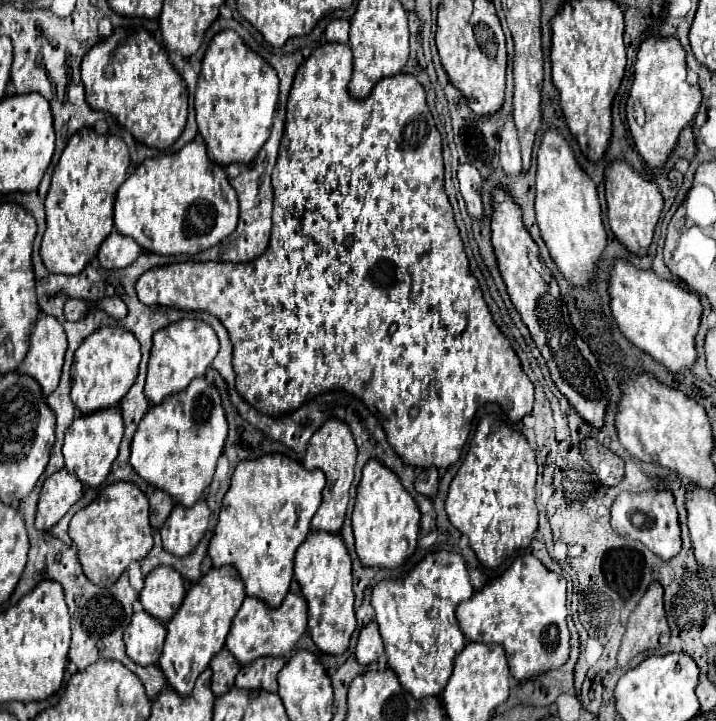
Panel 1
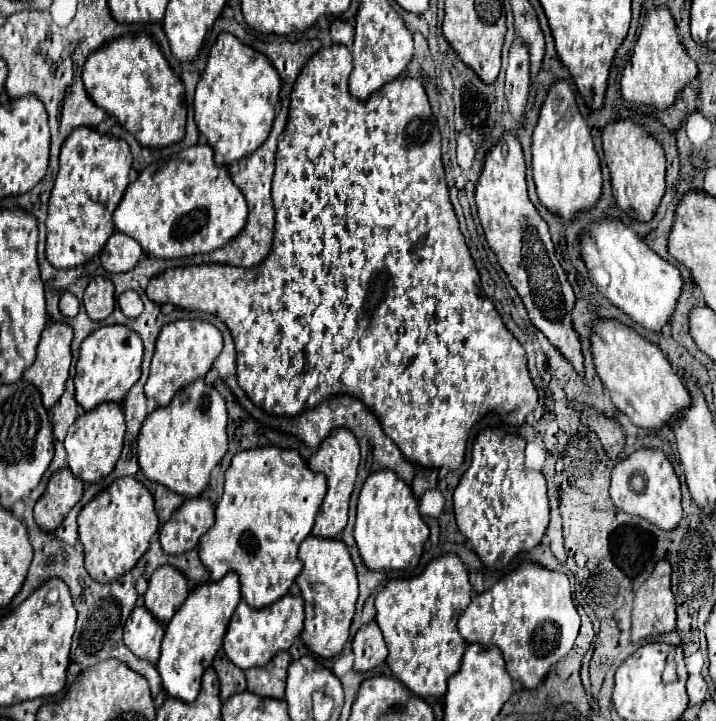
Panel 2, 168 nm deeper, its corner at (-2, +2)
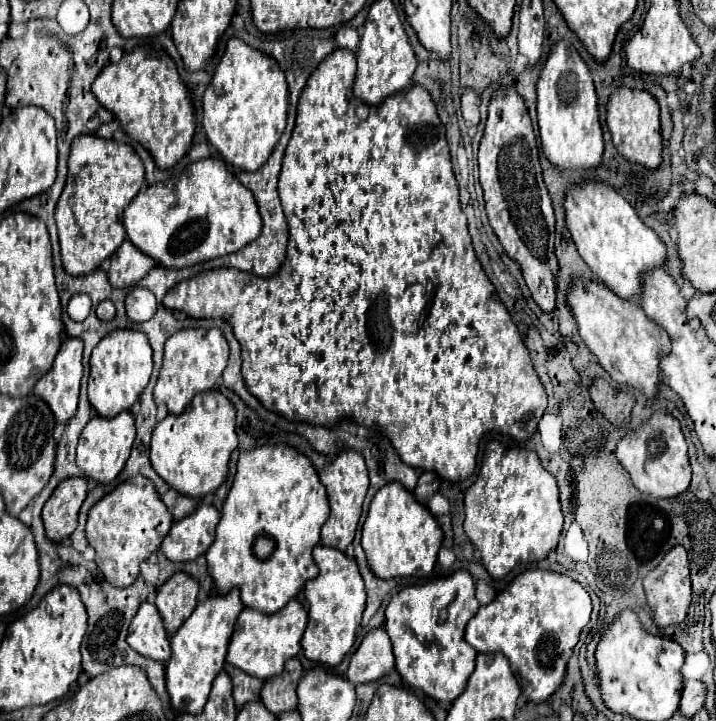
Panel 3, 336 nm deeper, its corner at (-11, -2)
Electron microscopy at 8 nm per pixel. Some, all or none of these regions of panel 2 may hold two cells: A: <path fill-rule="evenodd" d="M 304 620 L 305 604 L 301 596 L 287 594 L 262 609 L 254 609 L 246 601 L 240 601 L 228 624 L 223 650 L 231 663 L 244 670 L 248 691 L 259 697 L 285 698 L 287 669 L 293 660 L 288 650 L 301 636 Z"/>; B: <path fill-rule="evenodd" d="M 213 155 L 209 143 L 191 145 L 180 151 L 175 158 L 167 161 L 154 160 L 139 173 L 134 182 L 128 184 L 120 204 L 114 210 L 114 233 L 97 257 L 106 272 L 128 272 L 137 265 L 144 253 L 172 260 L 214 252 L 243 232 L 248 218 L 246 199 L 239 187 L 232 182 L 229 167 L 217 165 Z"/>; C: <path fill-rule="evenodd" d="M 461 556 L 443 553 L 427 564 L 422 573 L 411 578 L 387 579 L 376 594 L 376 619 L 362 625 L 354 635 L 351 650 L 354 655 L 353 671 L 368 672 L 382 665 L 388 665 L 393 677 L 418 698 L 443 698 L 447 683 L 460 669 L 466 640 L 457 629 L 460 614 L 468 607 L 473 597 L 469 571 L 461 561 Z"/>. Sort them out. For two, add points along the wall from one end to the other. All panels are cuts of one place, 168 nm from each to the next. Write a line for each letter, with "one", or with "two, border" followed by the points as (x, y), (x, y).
A: two, border (287, 652), (285, 650), (278, 651), (262, 666), (249, 666), (244, 670)
B: two, border (115, 230), (120, 230), (131, 236), (144, 252)
C: two, border (375, 620), (375, 623), (381, 630), (387, 649), (387, 655), (384, 659), (385, 664)

